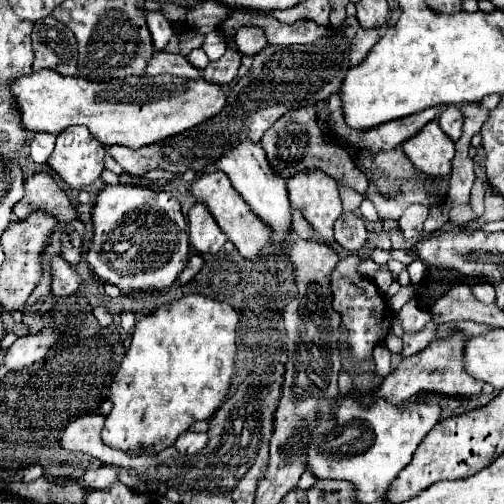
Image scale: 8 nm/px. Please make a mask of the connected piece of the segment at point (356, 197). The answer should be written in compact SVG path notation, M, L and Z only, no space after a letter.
M339 185L339 191L341 191L341 201L343 201L343 211L357 211L359 203L363 201L363 195L355 193L353 189L345 185Z

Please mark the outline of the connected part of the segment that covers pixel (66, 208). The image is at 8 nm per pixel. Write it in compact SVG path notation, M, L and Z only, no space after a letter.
M37 173L31 179L25 179L25 197L15 205L15 215L23 219L23 215L27 215L33 207L47 209L65 223L79 219L79 211L71 205L69 195L57 187L53 177L45 173Z

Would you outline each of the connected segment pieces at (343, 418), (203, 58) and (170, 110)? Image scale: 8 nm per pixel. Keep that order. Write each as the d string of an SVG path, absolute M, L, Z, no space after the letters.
M339 397L333 419L323 417L307 443L307 465L319 479L347 479L357 487L359 503L373 503L385 497L389 485L399 471L409 465L413 451L423 437L439 423L441 407L435 403L413 403L409 407L377 401L371 407L361 407L353 397Z
M203 47L193 49L187 57L189 57L189 61L191 61L195 67L199 67L199 69L205 69L205 67L207 67L207 63L209 63L209 59L207 59L207 55L205 55Z
M41 69L13 79L9 87L21 115L21 125L27 131L57 135L71 125L85 125L103 145L125 145L133 149L183 133L215 117L225 105L223 87L205 79L193 81L175 75L143 75L93 83L83 77L65 77L51 69Z

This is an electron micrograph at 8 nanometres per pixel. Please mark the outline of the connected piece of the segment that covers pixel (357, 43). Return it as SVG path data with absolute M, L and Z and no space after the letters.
M359 29L357 35L355 35L353 41L351 41L351 51L349 51L349 61L351 61L351 65L357 67L357 65L365 59L365 55L369 55L371 47L373 47L377 41L379 41L379 33L377 33L377 31L363 31L363 29Z

